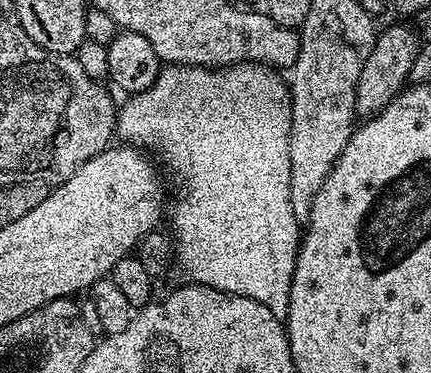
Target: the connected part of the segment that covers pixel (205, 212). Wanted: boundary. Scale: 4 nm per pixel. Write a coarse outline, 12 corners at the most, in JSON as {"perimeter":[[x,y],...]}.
{"perimeter":[[166,64],[115,133],[177,180],[195,285],[284,319],[290,86]]}

